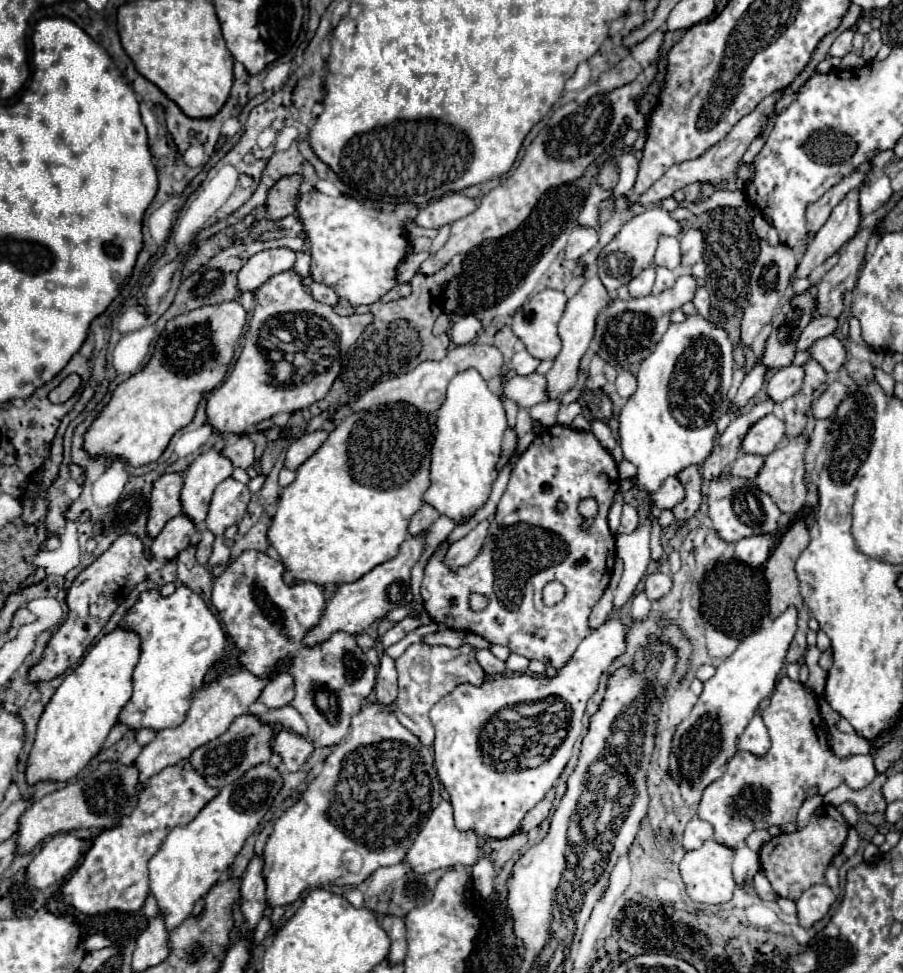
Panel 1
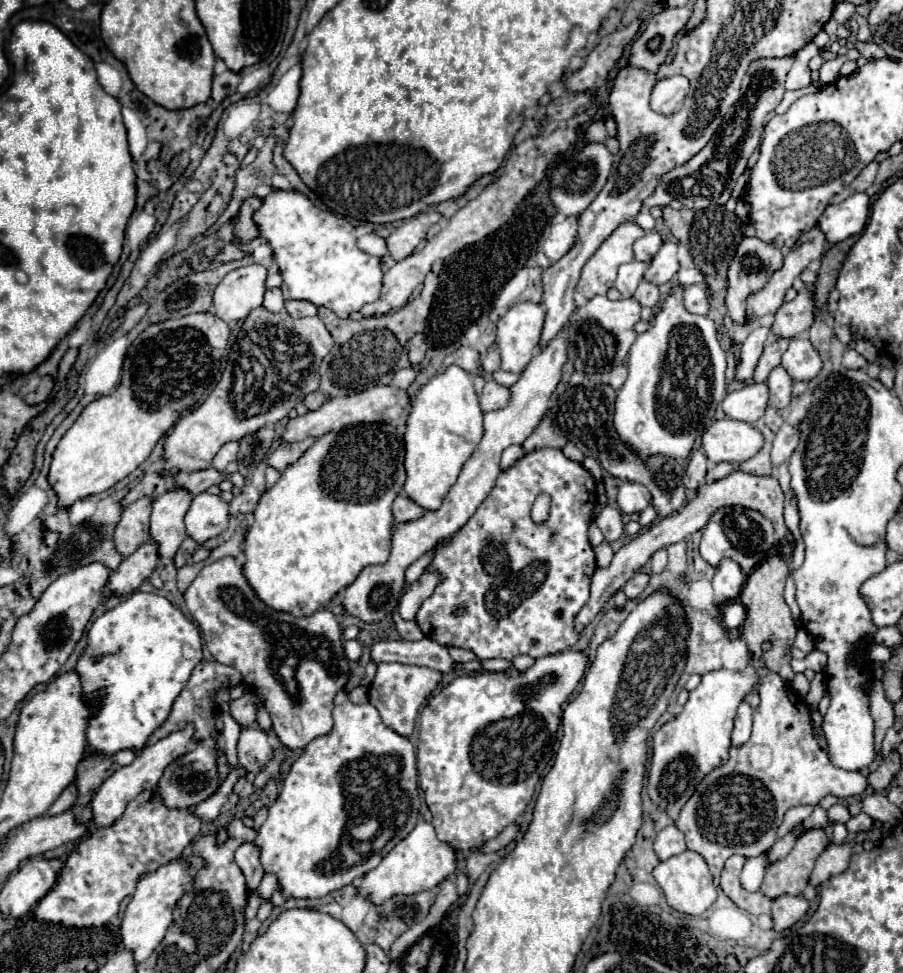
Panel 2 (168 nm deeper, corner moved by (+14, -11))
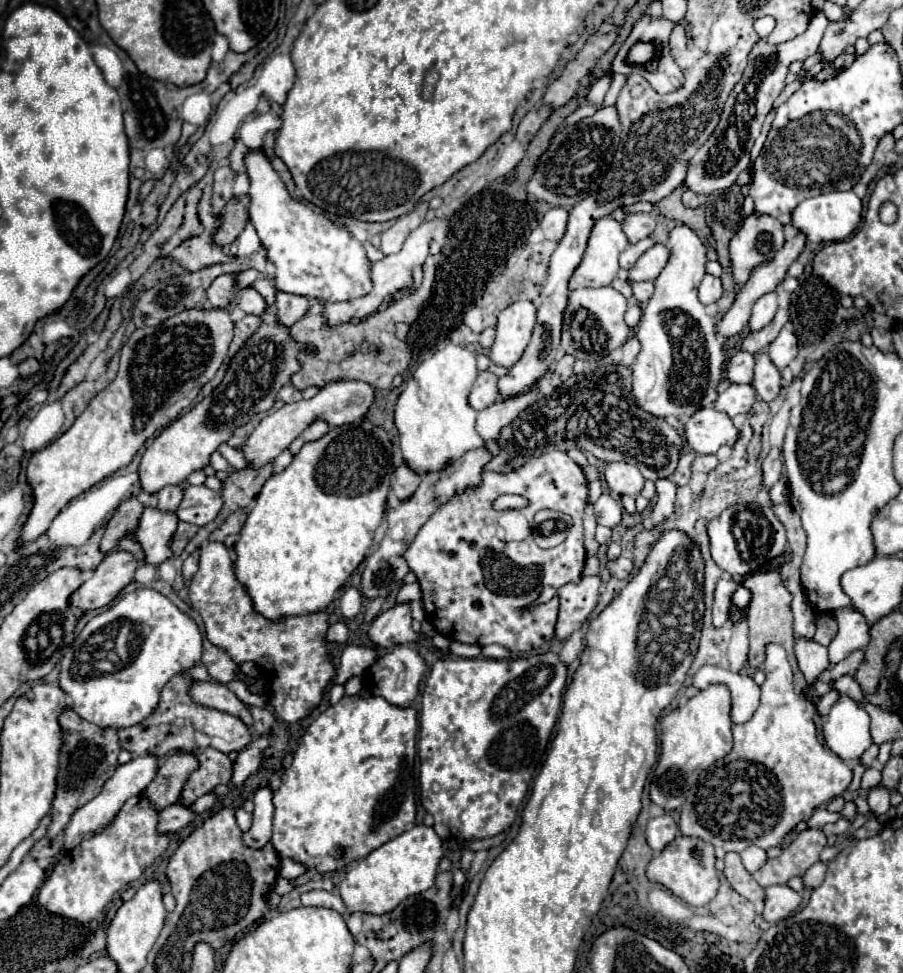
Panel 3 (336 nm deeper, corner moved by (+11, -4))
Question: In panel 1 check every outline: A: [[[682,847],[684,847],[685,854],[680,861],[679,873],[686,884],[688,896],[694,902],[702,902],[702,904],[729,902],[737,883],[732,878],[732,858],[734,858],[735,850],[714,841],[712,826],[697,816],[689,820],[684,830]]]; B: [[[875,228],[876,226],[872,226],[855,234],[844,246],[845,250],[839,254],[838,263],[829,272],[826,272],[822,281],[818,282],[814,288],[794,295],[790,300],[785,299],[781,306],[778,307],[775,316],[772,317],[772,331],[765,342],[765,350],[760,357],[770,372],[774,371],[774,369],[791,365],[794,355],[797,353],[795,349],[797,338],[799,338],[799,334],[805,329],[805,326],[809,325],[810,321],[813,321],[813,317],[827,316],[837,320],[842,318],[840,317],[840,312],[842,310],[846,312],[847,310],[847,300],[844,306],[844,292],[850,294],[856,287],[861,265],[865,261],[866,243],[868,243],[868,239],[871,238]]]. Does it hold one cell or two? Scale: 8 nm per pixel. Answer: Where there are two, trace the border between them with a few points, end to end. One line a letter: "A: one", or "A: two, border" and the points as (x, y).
A: two, border (712, 839), (708, 839), (700, 847), (685, 851)
B: two, border (814, 288), (815, 312), (819, 316)

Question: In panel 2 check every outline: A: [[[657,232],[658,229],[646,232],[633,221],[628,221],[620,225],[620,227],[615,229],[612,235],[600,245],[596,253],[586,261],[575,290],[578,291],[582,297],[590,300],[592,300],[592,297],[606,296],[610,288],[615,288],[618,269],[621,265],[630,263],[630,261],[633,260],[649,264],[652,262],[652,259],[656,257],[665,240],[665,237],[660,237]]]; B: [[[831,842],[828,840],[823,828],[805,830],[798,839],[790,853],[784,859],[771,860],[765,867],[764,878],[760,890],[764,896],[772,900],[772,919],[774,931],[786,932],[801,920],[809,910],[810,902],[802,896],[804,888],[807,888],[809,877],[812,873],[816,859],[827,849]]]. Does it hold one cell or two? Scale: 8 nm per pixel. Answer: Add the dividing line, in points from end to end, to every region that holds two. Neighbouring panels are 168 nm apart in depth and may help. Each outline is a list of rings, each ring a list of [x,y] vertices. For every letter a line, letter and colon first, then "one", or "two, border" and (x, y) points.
A: two, border (647, 232), (633, 243), (632, 249), (635, 259)
B: two, border (801, 896), (784, 894), (772, 900)

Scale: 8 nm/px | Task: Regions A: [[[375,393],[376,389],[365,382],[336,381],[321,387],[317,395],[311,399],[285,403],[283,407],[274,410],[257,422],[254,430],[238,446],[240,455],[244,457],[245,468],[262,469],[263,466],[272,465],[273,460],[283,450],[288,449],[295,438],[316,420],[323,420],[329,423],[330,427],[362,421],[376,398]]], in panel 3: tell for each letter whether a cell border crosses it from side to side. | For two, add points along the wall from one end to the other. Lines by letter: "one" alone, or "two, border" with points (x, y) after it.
A: one

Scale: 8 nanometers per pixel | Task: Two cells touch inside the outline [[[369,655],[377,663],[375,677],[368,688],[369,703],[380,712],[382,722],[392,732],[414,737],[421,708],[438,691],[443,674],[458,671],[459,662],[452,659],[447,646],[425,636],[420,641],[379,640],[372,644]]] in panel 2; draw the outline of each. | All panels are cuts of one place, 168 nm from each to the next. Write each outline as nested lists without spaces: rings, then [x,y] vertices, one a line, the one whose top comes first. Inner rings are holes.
[[[425,637],[420,641],[398,639],[374,642],[369,659],[379,663],[403,663],[404,665],[423,666],[444,673],[458,671],[458,664],[452,659],[447,646]]]
[[[379,663],[372,684],[368,688],[369,703],[380,712],[380,718],[386,727],[402,737],[412,738],[418,727],[418,716],[431,698],[438,691],[442,672],[430,667],[404,665],[403,663]]]

